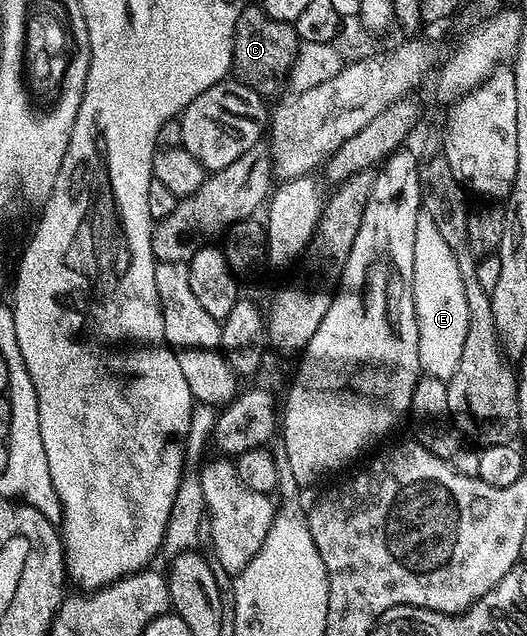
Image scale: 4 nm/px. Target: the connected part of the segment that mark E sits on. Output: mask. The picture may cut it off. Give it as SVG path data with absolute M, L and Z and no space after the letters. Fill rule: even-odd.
M424 211L417 215L417 239L413 239L413 299L419 368L428 377L448 382L453 371L457 371L457 362L465 347L465 335L469 332L469 306L465 300L465 283L461 283L456 256L445 243L444 236L440 236L432 216Z

